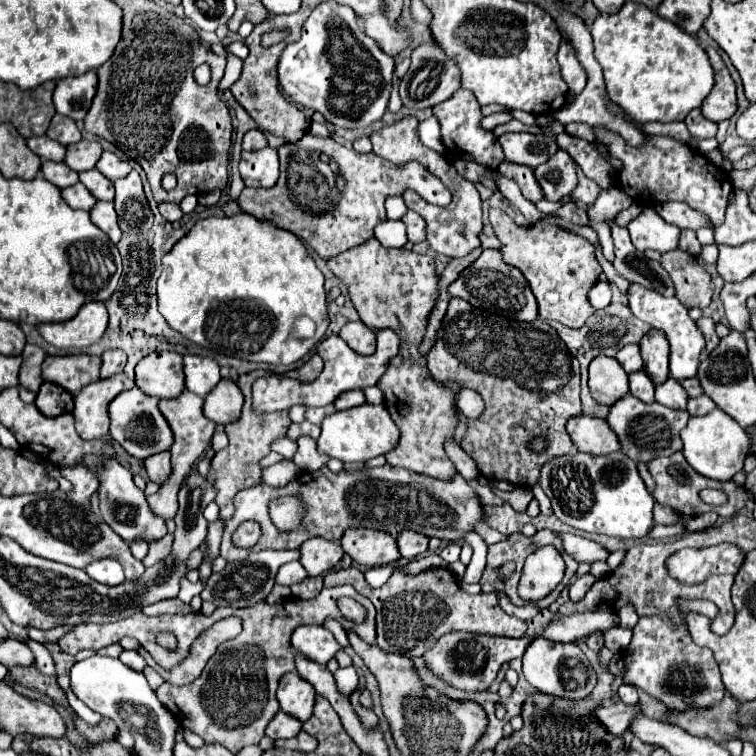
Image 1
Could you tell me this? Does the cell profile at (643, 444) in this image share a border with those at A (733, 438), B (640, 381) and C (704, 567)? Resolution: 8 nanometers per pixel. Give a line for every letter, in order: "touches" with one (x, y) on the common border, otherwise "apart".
A: touches (681, 431)
B: touches (641, 400)
C: apart

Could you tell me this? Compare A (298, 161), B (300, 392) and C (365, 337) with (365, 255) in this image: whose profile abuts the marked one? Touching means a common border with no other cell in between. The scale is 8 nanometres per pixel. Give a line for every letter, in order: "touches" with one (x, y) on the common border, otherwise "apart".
A: touches (350, 248)
B: touches (393, 330)
C: touches (365, 324)

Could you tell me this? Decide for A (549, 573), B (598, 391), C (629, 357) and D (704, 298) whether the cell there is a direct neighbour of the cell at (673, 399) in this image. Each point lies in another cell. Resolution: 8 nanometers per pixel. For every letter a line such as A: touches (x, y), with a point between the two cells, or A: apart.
A: apart
B: apart
C: apart
D: apart

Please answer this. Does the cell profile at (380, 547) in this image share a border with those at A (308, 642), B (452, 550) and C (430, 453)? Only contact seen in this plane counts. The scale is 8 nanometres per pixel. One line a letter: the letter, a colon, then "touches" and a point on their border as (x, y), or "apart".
A: apart
B: apart
C: apart

